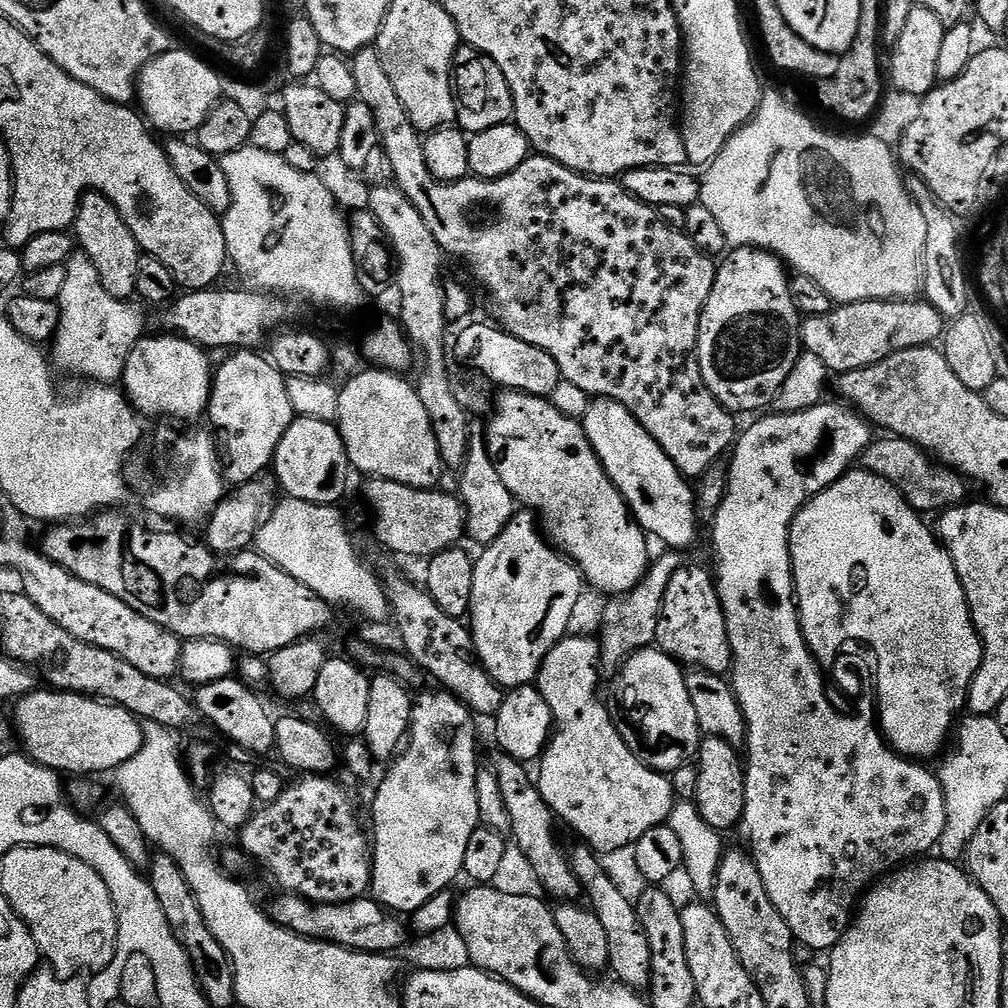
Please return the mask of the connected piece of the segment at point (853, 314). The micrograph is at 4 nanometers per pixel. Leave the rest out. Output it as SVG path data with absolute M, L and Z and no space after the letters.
M916 298L911 302L907 299L859 300L853 304L841 303L826 314L807 317L800 329L800 336L803 351L818 354L818 358L822 358L822 362L826 362L829 373L839 374L841 372L862 372L866 366L880 364L886 358L907 348L927 348L933 342L941 339L945 327L944 317L923 298Z

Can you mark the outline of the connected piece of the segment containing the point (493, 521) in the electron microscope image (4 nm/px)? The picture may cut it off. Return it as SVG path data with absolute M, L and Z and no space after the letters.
M469 435L468 455L462 461L464 473L460 476L460 492L458 499L464 506L464 522L467 539L472 539L479 546L492 544L506 530L510 518L518 511L516 500L506 490L506 482L502 482L502 474L498 474L496 463L488 452L488 445L483 435Z

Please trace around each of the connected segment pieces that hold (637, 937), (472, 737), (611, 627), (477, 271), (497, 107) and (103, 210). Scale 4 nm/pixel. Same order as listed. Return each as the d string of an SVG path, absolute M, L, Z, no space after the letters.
M585 844L570 854L570 867L576 879L583 888L585 897L589 898L589 905L605 927L606 938L609 939L610 958L609 969L615 979L628 984L637 990L647 989L651 985L652 970L650 968L650 944L646 939L645 928L637 916L635 903L630 902L617 890L614 882L602 870L597 853Z
M443 690L435 691L415 697L406 743L399 755L391 761L392 769L385 774L384 781L372 800L370 832L374 837L374 847L370 892L380 905L396 914L417 912L420 908L418 894L425 904L430 902L430 898L434 898L434 894L453 887L456 875L459 877L464 870L470 834L474 834L480 824L476 789L477 721L458 697Z
M666 550L656 561L649 565L647 575L638 586L620 596L611 597L602 614L602 634L600 641L600 673L603 677L615 677L623 665L634 653L649 648L655 643L658 618L664 603L666 589L678 569L685 567L686 559L681 551Z
M369 46L358 50L351 57L350 63L352 65L352 73L354 74L354 86L356 87L356 95L358 99L366 106L370 106L370 110L374 114L374 122L378 126L378 134L380 135L380 147L382 149L382 156L388 159L388 168L392 171L391 179L394 181L395 187L402 190L402 194L406 194L406 198L410 198L412 205L418 210L418 214L422 214L422 222L426 222L426 226L430 226L430 234L434 234L434 238L438 242L438 246L449 257L457 256L466 267L472 271L472 276L481 284L482 287L488 291L488 312L493 321L499 327L503 328L505 332L509 332L514 338L522 338L522 342L530 342L530 346L538 346L542 350L546 350L546 354L550 354L550 358L554 358L554 362L558 362L558 370L561 377L570 382L574 382L574 386L578 386L582 390L586 390L589 398L603 398L606 400L613 400L622 406L626 406L626 410L630 410L630 414L634 414L634 418L638 418L640 425L648 431L650 438L654 438L654 442L658 442L658 446L662 446L662 450L666 450L666 454L670 458L670 462L674 462L674 466L678 466L678 470L684 476L689 478L699 478L721 459L720 455L727 453L733 447L734 441L738 436L738 427L734 421L733 413L724 408L714 398L714 394L710 394L710 390L706 386L706 382L702 378L702 370L698 362L698 354L696 347L698 346L698 330L700 329L700 319L702 318L702 310L706 306L706 298L710 298L710 290L714 286L714 278L716 277L717 265L714 263L713 257L707 256L704 252L698 250L698 246L694 246L694 242L690 242L690 238L683 230L678 228L671 228L671 226L660 217L659 211L653 208L651 204L644 204L638 198L634 198L628 191L624 189L623 183L617 182L612 178L597 178L595 176L583 176L580 172L570 170L566 166L562 166L558 162L554 162L548 156L539 154L529 155L526 162L522 162L522 166L518 166L518 170L514 170L510 175L504 176L501 180L482 180L479 178L469 178L466 180L459 180L453 184L447 184L441 180L436 180L434 174L430 174L430 170L426 166L426 158L424 157L424 142L421 133L416 131L415 126L408 120L406 114L406 106L402 106L402 98L398 98L398 94L394 94L394 82L390 82L390 74L386 74L386 66L382 66L382 58L380 53L376 51L375 47Z
M457 48L452 82L456 98L456 120L465 133L475 134L482 130L490 130L490 126L502 126L513 119L514 98L510 94L506 74L502 74L494 58L479 52L477 48Z
M86 192L80 199L74 236L79 251L85 252L90 262L94 262L94 270L98 270L98 278L102 278L102 286L106 286L108 293L119 300L131 301L138 286L138 262L142 255L140 244L134 234L130 234L130 226L126 226L120 211L101 192Z

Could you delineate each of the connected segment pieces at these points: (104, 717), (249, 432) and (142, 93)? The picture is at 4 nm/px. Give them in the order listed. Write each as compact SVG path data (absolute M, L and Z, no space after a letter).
M37 690L29 696L21 696L15 701L14 730L18 740L24 743L23 751L37 764L53 768L55 772L67 774L96 774L118 770L142 746L141 721L117 704L109 704L91 696L82 696L78 692L61 692L59 690Z
M236 350L224 365L217 367L212 381L212 397L208 400L207 419L212 419L214 427L220 431L220 444L224 447L222 456L222 475L229 485L239 486L248 480L257 479L269 471L272 459L276 457L278 442L292 425L294 413L288 380L272 365L271 359L259 356L256 350Z
M169 50L161 56L155 56L138 77L139 111L153 129L161 128L164 132L172 132L168 134L199 132L210 110L221 99L219 74L192 52Z

